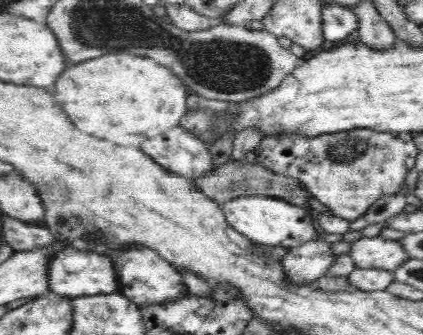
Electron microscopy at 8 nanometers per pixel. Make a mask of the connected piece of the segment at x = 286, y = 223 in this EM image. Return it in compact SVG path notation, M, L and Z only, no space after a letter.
M250 194L235 196L222 203L222 211L228 223L244 235L262 244L286 250L318 237L321 232L316 224L315 215L276 197Z

